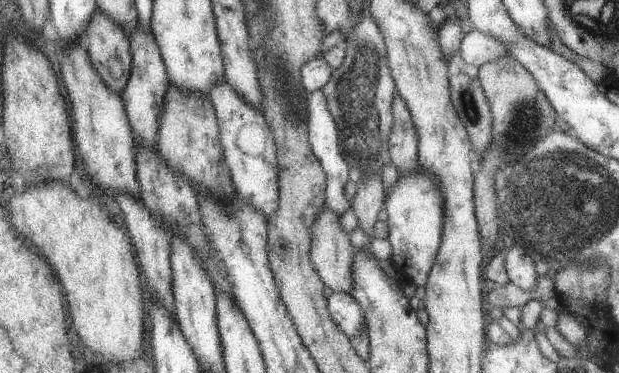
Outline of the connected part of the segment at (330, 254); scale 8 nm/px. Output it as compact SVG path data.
M325 204L321 213L317 215L315 223L311 225L311 259L321 281L328 285L334 292L345 291L351 293L351 263L353 263L353 255L359 251L349 240L349 233L341 227L341 220L337 213L329 211L329 207Z

